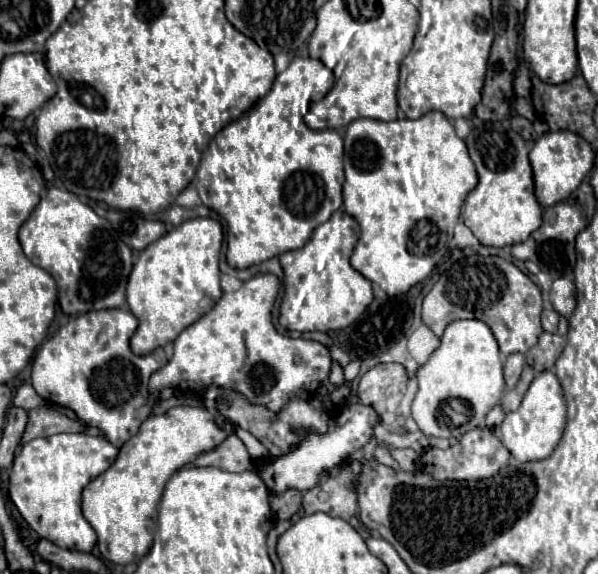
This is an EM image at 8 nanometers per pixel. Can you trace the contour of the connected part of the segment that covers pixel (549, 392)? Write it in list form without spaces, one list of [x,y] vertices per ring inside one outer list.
[[[542,371],[530,383],[522,405],[504,417],[500,427],[502,443],[520,463],[526,461],[542,461],[550,457],[554,447],[558,445],[566,427],[566,397],[562,393],[562,385],[554,371]]]

